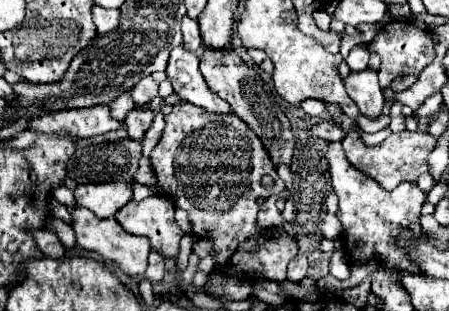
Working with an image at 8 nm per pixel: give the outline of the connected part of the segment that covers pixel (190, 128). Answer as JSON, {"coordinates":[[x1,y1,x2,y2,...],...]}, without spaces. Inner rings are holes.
{"coordinates":[[188,102,178,104,166,116,166,128,150,154,150,162,158,180,158,184,150,186,150,192,166,196,176,208,186,210,196,236,214,240,214,260,220,272,238,278,286,278,286,266,298,252,296,240,288,236,288,240,264,242,262,234,266,230,256,228,256,198,280,194,284,182,276,174,276,166,260,138,246,122,236,114,214,114],[262,174,274,178,270,190,260,184]]}

